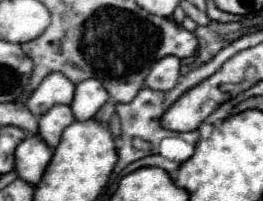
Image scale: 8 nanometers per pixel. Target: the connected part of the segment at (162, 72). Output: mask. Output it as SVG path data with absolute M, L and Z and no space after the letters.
M169 55L169 57L163 57L159 59L153 69L149 71L147 79L145 79L145 85L149 89L157 89L157 91L169 91L175 87L177 79L179 79L179 59Z

